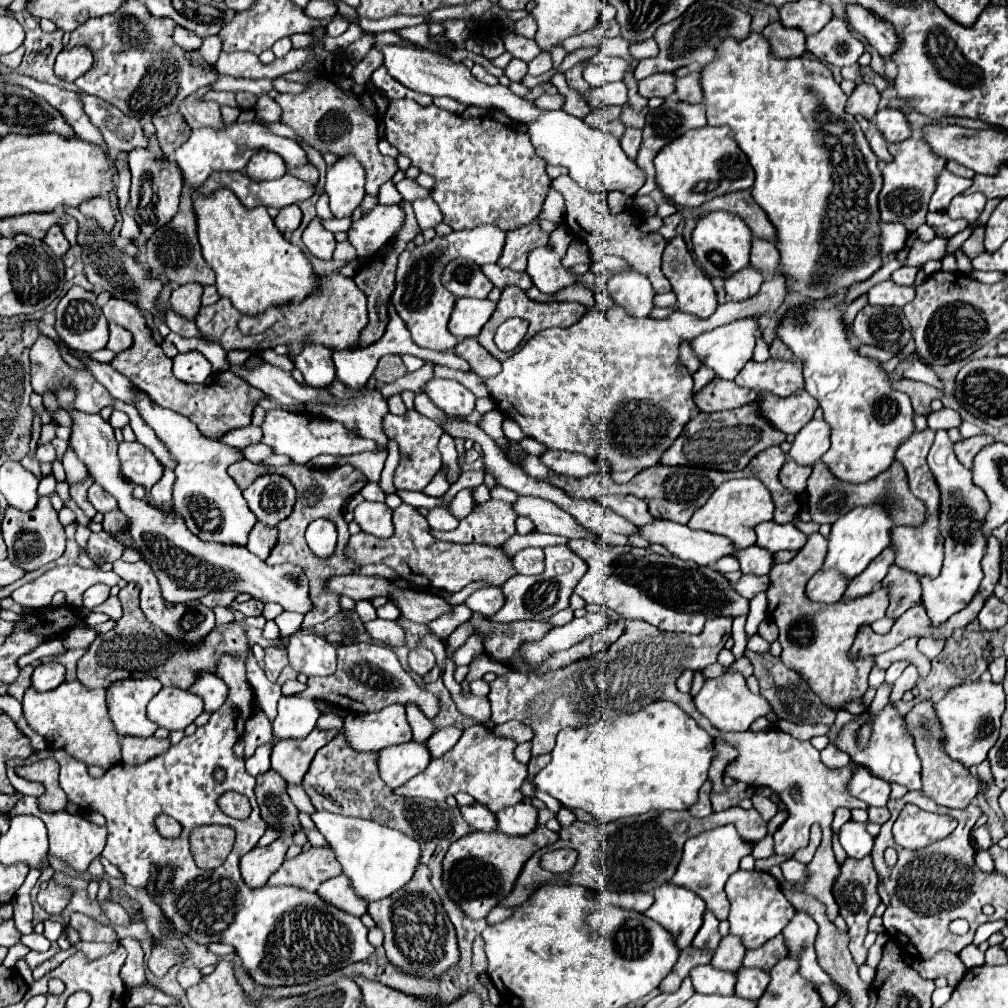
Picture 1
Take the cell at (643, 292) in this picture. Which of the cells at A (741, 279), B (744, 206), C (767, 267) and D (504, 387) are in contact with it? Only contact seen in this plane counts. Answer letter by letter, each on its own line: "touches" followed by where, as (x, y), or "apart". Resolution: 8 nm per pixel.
A: apart
B: apart
C: apart
D: touches (628, 312)

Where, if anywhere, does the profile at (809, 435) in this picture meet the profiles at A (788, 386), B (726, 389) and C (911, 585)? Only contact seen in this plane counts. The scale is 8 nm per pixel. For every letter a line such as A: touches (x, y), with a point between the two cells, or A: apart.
A: apart
B: apart
C: apart

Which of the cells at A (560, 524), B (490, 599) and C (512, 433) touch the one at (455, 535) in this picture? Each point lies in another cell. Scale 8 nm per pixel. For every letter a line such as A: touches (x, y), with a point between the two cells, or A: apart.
A: touches (514, 510)
B: apart
C: apart

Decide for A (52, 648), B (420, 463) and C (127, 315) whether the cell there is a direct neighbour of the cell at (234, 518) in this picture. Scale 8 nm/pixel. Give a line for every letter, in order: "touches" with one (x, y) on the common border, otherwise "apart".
A: apart
B: apart
C: touches (177, 413)

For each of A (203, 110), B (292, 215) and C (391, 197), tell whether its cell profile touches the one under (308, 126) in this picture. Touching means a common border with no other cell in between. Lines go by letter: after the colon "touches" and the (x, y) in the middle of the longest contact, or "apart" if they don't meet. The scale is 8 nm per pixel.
A: apart
B: apart
C: touches (382, 186)

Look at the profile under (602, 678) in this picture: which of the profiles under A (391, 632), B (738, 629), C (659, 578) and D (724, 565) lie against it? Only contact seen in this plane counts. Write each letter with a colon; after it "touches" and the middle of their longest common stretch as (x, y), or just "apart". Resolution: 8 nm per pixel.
A: apart
B: touches (731, 628)
C: touches (679, 632)
D: apart

